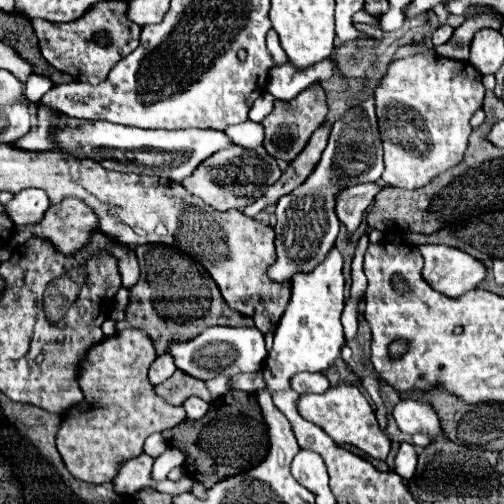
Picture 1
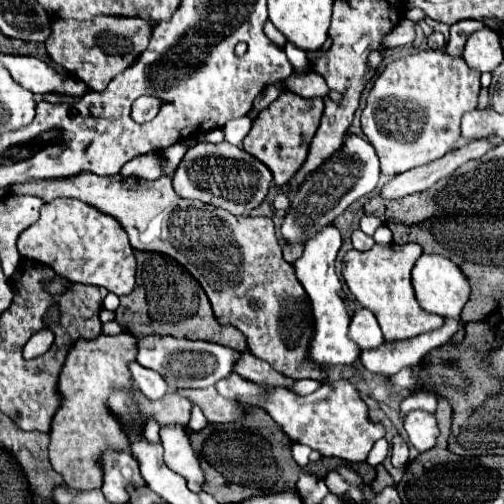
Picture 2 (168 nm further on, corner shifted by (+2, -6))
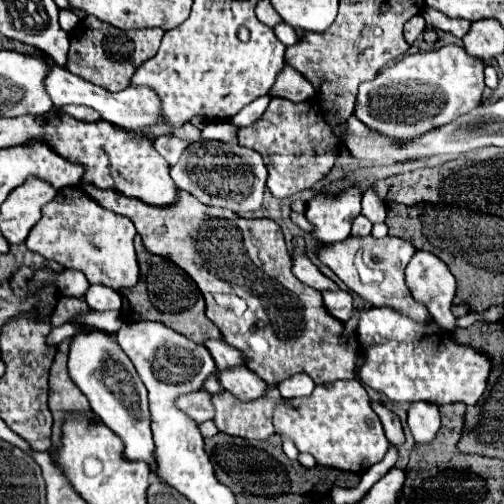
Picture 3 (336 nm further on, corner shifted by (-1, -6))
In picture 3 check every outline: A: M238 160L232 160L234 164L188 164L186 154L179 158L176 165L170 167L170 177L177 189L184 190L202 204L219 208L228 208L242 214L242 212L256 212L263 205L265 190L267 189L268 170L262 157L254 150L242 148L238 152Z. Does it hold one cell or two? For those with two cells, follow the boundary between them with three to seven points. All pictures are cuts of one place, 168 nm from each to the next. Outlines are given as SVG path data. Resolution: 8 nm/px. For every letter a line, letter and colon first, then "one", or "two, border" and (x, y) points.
A: one

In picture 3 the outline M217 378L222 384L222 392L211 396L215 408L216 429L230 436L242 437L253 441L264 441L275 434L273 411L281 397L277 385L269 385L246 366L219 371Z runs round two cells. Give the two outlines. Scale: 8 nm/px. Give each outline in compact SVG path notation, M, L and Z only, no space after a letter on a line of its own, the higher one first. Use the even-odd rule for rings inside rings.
M246 366L219 371L217 378L223 390L244 402L256 401L266 396L269 390L269 384Z
M269 385L266 396L244 402L226 390L211 396L216 429L230 436L264 441L275 434L273 411L281 397L277 385Z

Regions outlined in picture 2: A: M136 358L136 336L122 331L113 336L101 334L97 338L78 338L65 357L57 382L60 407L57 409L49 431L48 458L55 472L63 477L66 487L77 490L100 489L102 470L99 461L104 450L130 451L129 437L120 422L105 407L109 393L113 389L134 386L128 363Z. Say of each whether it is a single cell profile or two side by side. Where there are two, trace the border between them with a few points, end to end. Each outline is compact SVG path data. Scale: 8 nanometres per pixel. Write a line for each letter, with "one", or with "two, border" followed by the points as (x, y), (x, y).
A: one

